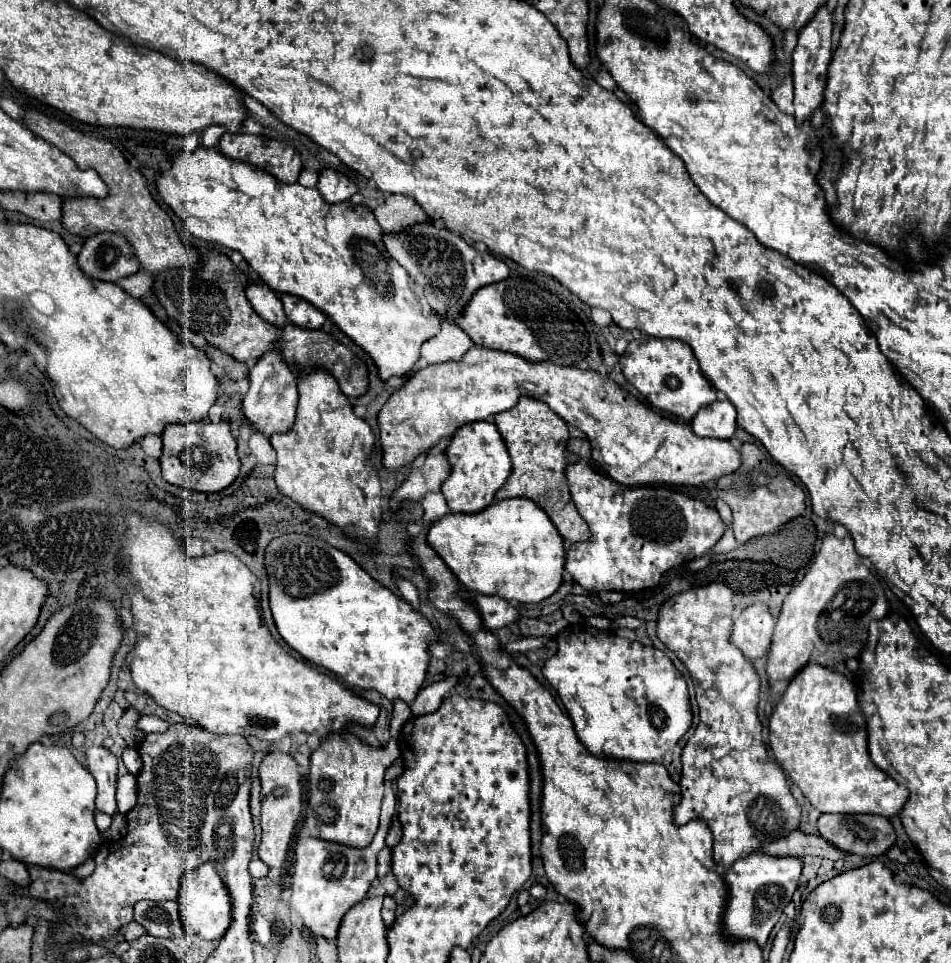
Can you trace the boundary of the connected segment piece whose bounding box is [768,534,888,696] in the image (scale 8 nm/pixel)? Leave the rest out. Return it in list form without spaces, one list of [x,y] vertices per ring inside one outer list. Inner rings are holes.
[[[826,534],[802,582],[786,594],[776,620],[768,660],[770,696],[782,696],[790,680],[810,662],[834,666],[846,658],[856,658],[864,648],[868,624],[872,618],[884,618],[886,612],[884,588],[856,552],[852,536],[836,538],[834,534]]]

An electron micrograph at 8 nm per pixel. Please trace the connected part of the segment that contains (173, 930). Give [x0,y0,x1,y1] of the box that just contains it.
[134,900,184,938]

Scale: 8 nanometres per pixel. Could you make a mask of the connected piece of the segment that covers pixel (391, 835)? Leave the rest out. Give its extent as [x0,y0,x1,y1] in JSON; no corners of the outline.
[386,818,402,848]

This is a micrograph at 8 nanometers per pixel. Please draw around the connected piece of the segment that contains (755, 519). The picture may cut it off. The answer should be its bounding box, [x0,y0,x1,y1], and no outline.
[718,444,806,542]

